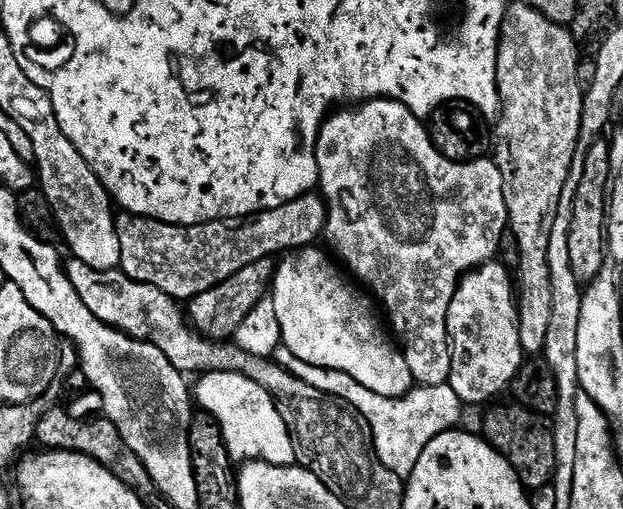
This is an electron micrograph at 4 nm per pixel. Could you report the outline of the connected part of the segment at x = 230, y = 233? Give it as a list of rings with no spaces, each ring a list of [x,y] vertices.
[[[311,192],[301,194],[296,200],[280,208],[261,210],[259,214],[237,224],[230,220],[223,220],[201,222],[195,226],[173,226],[167,222],[157,222],[154,218],[141,218],[139,214],[125,212],[119,213],[116,221],[122,261],[120,270],[132,281],[148,284],[152,288],[160,288],[160,292],[164,292],[170,298],[189,300],[200,296],[200,292],[208,292],[208,288],[216,288],[216,284],[224,284],[228,276],[236,276],[240,268],[248,268],[248,264],[256,264],[256,260],[282,256],[289,251],[315,245],[323,237],[326,228],[326,207],[323,199],[317,193]]]

